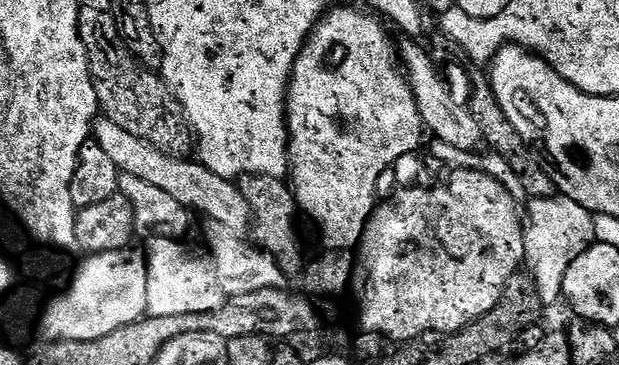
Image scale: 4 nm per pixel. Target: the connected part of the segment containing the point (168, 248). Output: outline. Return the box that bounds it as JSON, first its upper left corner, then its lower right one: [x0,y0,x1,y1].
[146,238,226,316]

